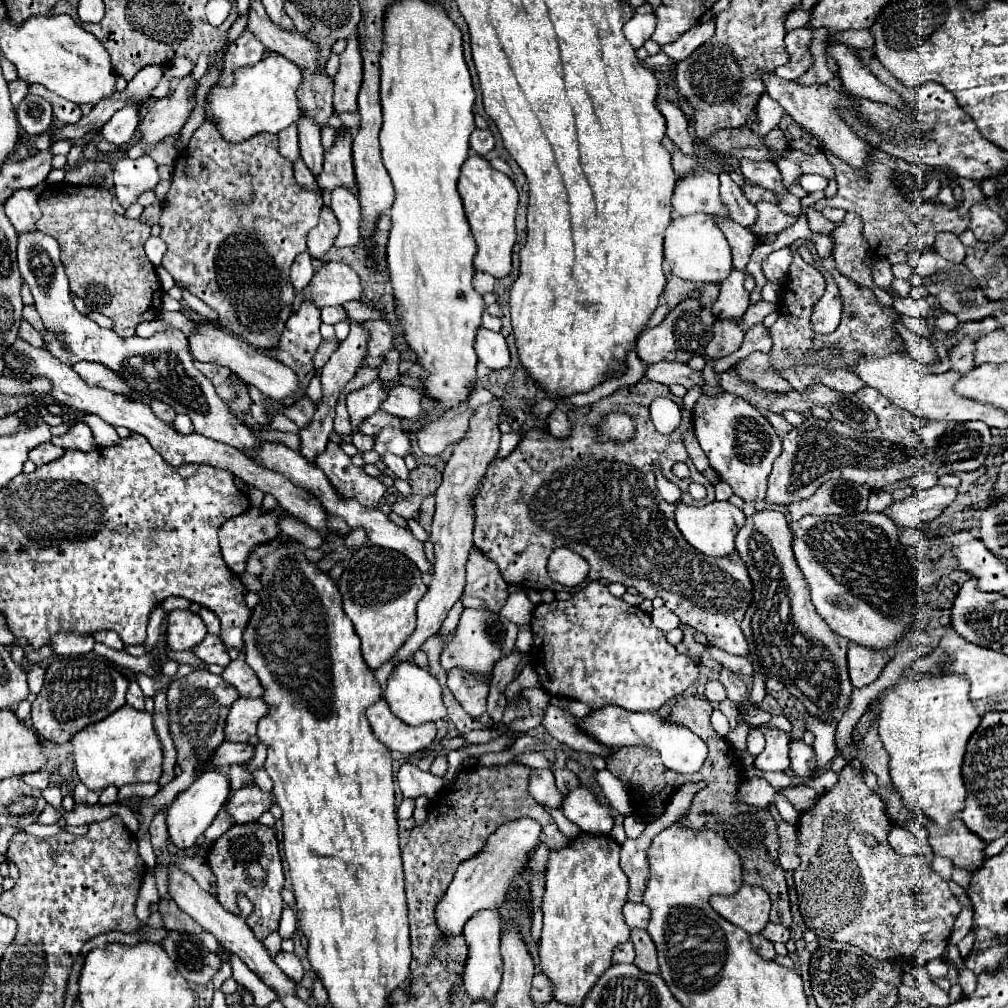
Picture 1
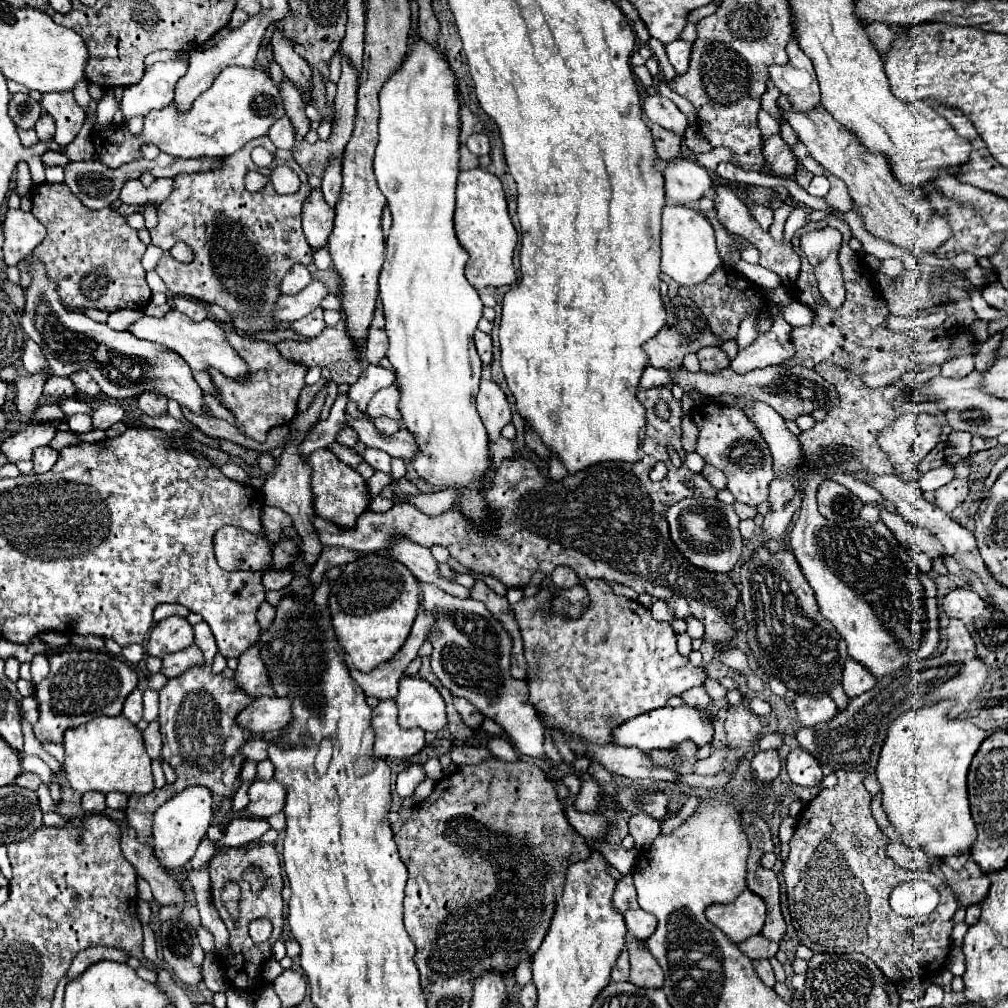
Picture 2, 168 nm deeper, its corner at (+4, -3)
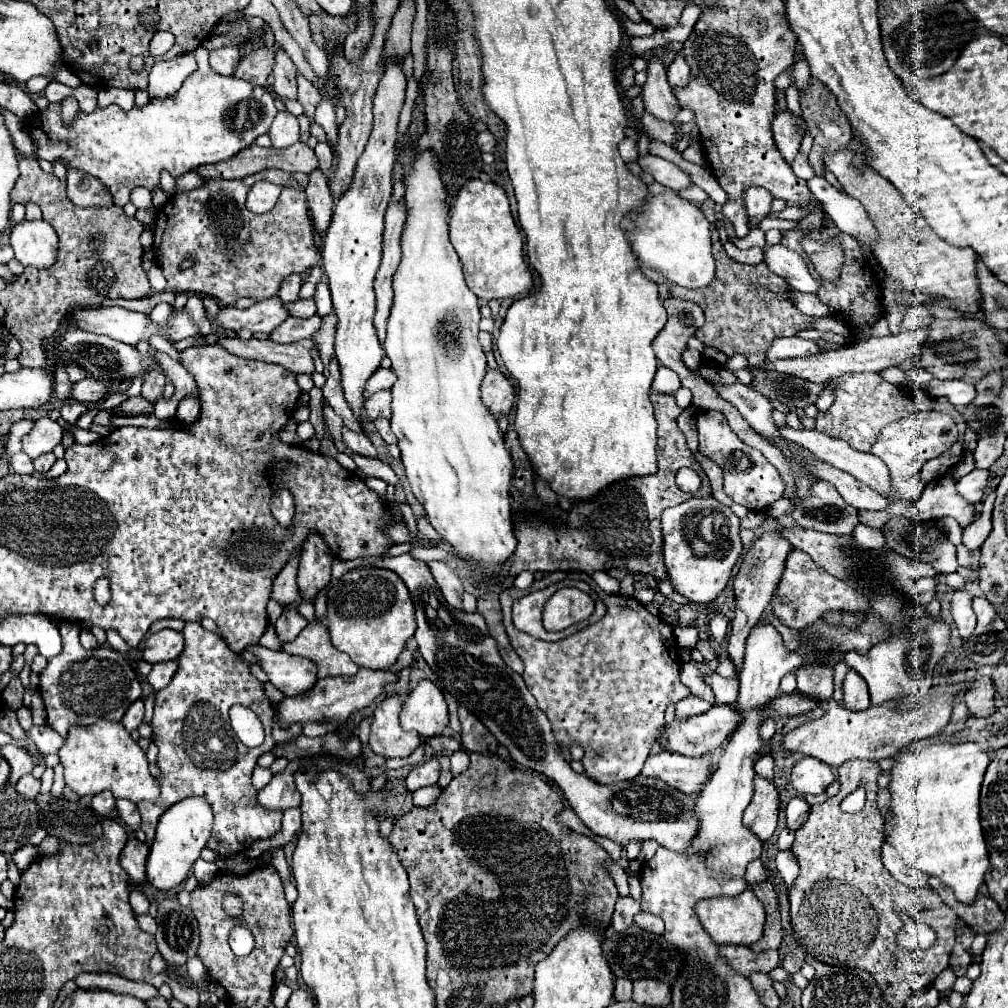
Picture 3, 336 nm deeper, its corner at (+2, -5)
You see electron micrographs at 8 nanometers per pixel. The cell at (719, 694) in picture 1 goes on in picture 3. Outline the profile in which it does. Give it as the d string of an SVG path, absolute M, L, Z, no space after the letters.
M690 695L688 699L682 699L680 703L676 703L676 717L678 719L688 719L692 715L706 713L710 707L712 707L710 703L704 703L702 699L696 699L694 695Z

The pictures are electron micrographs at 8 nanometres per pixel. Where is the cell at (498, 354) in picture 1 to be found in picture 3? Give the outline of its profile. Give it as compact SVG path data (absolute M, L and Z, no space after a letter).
M480 331L480 343L482 343L482 349L484 349L486 357L488 357L488 367L496 369L496 361L494 361L494 353L492 353L492 335Z

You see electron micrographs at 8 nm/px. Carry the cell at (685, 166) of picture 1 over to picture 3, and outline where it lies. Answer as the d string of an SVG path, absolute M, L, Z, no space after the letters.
M644 111L640 123L642 123L644 133L646 133L648 137L658 139L658 141L664 141L664 143L668 143L668 145L672 145L672 143L676 141L676 137L678 137L676 125L666 123L666 121L660 121L660 119L656 119L654 115L650 115L648 111Z

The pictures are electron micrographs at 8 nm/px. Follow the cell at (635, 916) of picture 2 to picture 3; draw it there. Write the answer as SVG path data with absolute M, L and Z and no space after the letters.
M640 911L636 917L634 917L634 923L638 927L642 927L644 931L650 931L650 933L656 933L656 935L662 935L664 933L664 921L652 913L644 913Z

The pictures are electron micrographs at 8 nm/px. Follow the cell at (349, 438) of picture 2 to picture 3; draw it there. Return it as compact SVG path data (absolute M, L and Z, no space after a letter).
M324 407L324 423L326 423L326 427L328 427L328 433L334 437L334 441L336 441L336 447L340 449L340 451L344 451L346 447L340 443L340 429L342 429L342 419L332 411L332 407Z

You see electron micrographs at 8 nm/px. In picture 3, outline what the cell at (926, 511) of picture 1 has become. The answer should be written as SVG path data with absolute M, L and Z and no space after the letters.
M974 469L972 473L964 475L958 483L958 491L960 495L964 495L964 499L968 499L970 503L980 503L984 499L986 493L986 483L988 483L990 471L984 469Z

